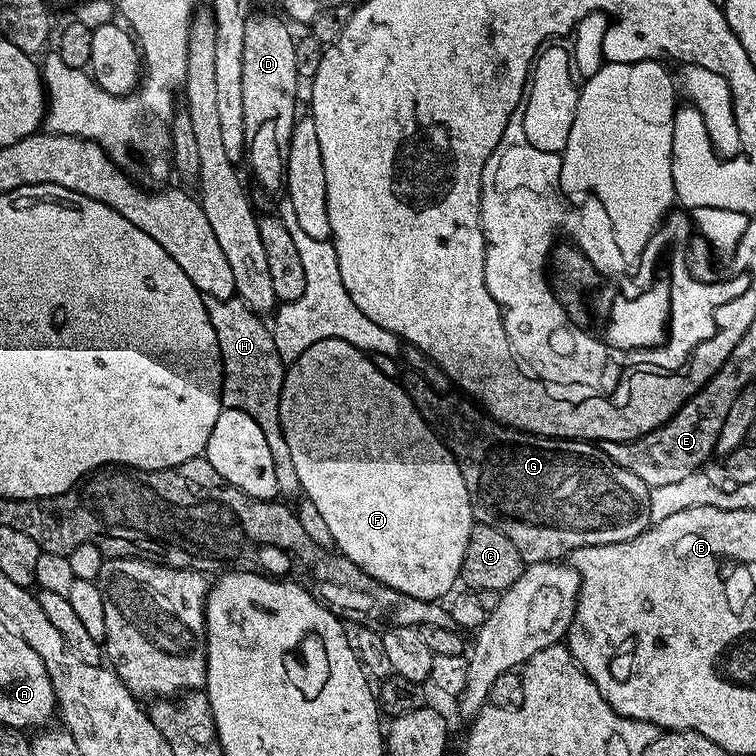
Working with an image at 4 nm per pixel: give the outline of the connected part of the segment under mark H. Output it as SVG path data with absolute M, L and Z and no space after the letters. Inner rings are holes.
M204 296L204 305L206 314L210 314L210 326L214 326L220 347L221 405L250 414L250 418L254 418L254 422L262 426L262 434L266 434L266 443L270 445L270 458L274 458L278 493L299 493L298 474L294 471L294 462L290 462L290 446L286 446L286 438L280 425L280 395L284 385L286 365L281 362L278 350L274 346L269 325L263 324L265 321L239 298L219 300L213 296Z

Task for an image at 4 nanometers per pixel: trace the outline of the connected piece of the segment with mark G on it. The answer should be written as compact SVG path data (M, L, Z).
M423 382L415 383L407 385L407 394L421 418L458 462L462 482L466 482L466 494L470 494L473 521L494 526L494 530L510 538L525 565L560 562L582 546L626 542L648 527L648 484L630 474L630 470L618 466L618 462L605 454L603 447L586 440L560 440L551 434L534 436L530 432L519 432L517 428L493 420L471 399L439 392Z

